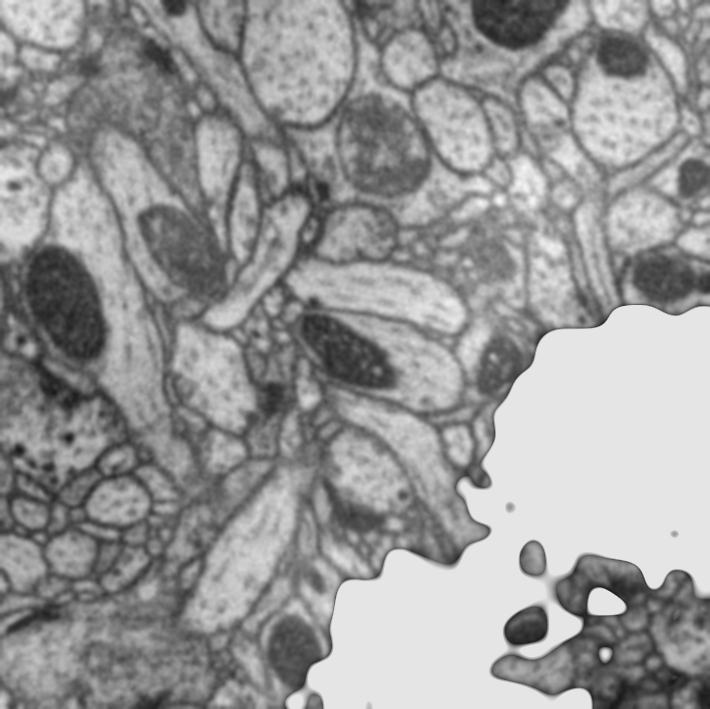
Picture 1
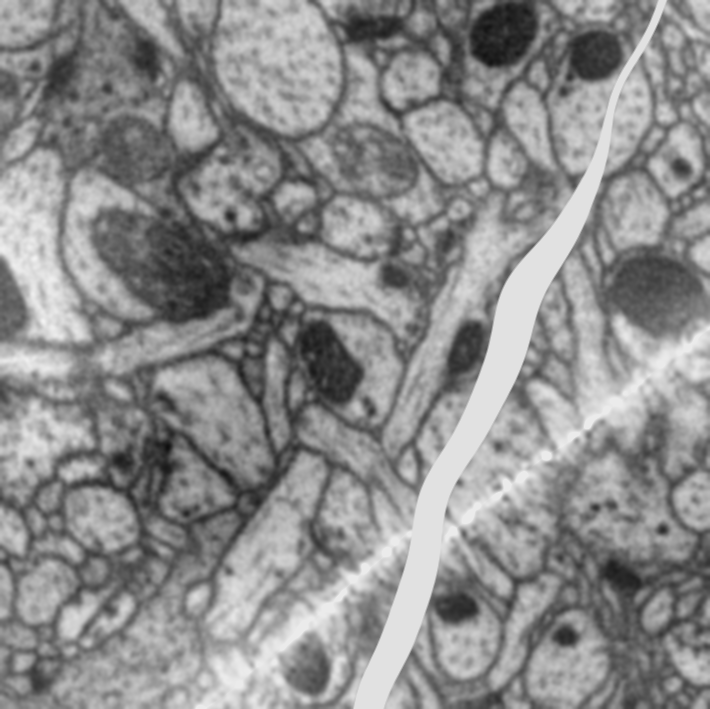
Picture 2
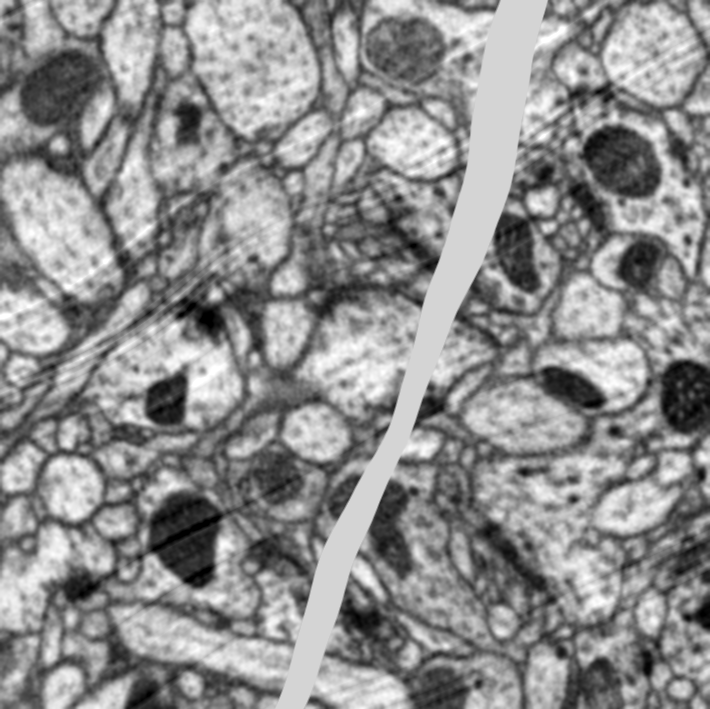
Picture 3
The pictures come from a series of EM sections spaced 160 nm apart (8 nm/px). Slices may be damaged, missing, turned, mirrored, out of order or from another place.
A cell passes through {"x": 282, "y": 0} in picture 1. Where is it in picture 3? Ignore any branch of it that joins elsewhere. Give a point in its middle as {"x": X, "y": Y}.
{"x": 258, "y": 57}

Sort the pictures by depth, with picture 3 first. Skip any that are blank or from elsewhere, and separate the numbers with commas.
3, 1, 2

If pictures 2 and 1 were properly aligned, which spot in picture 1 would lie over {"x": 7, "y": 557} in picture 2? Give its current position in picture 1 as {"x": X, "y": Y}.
{"x": 28, "y": 535}

